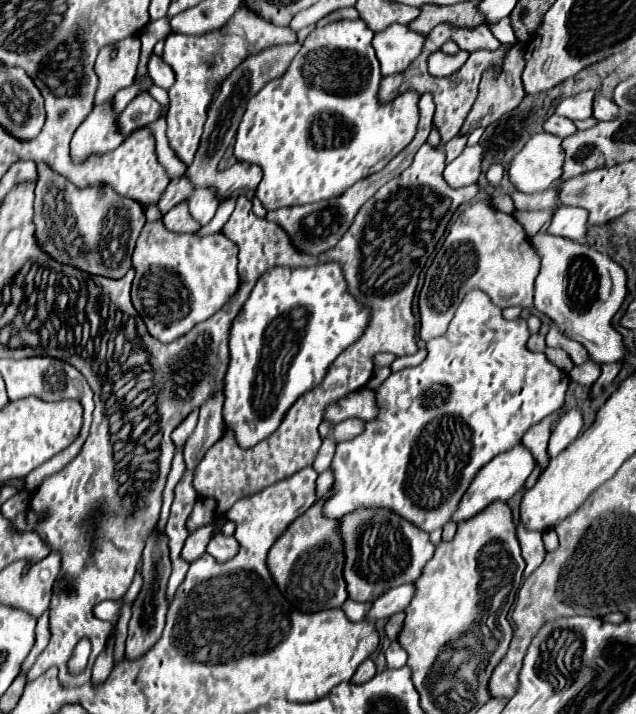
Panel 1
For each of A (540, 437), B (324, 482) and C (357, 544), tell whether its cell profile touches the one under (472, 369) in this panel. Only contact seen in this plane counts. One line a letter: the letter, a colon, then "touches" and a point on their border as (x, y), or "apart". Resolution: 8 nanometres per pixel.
A: touches (536, 424)
B: touches (333, 476)
C: touches (391, 513)

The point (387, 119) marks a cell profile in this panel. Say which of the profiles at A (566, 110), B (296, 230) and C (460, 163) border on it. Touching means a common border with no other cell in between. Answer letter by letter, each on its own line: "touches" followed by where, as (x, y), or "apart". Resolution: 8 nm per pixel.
A: apart
B: touches (322, 199)
C: apart

